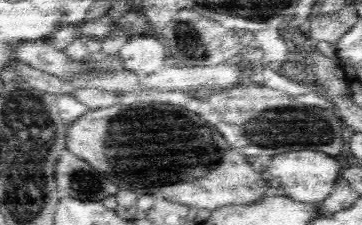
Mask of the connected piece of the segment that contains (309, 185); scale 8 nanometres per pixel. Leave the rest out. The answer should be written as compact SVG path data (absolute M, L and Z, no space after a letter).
M288 151L271 157L265 168L265 176L279 179L281 196L286 196L294 203L319 206L331 193L339 175L339 163L334 157L315 151Z

